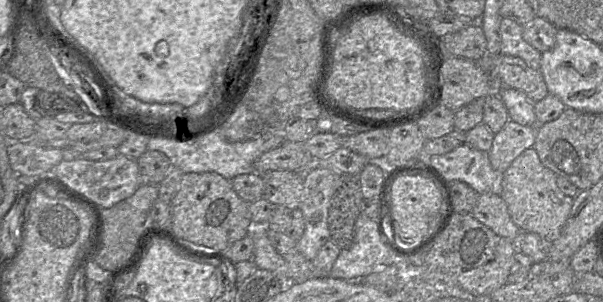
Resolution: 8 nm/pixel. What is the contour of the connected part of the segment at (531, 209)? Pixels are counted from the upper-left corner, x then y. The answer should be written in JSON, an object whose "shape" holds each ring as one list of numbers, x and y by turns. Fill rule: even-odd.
{"shape":[[534,148,524,150,502,176,501,197,513,222,521,231,536,233,551,242,559,237,573,206,573,197,563,194,556,181,557,175,542,164]]}

